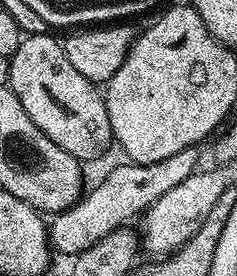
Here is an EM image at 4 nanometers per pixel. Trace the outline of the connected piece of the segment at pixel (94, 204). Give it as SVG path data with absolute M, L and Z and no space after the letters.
M187 147L182 149L182 153L174 153L174 157L166 157L166 161L124 161L121 167L114 168L92 192L89 190L74 206L51 216L48 229L51 246L55 250L57 247L67 257L75 257L110 232L131 224L130 221L135 215L136 218L143 216L148 207L154 205L158 197L162 197L162 193L174 189L174 185L186 181L186 177L190 177L197 170L196 153L196 147Z

